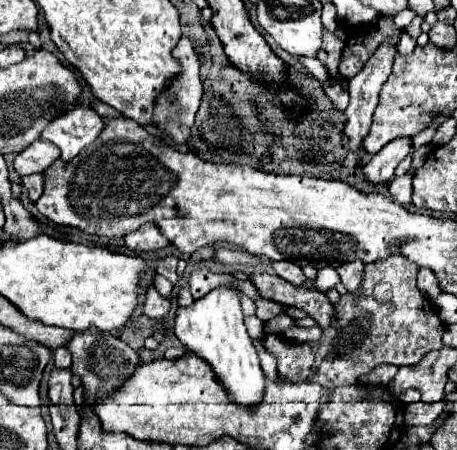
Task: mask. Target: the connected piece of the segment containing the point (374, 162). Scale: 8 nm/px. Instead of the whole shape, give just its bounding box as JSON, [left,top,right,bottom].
[363,139,411,185]

